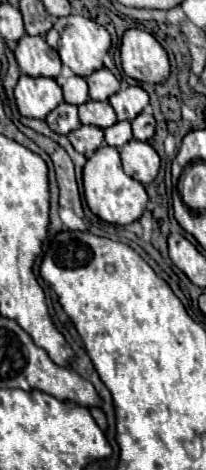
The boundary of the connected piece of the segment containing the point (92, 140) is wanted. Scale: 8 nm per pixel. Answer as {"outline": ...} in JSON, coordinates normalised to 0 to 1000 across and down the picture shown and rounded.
{"outline":[[[388,268],[388,272],[350,277],[330,285],[330,294],[388,328],[437,332],[466,315],[485,315],[505,306],[505,277],[476,268]]]}

